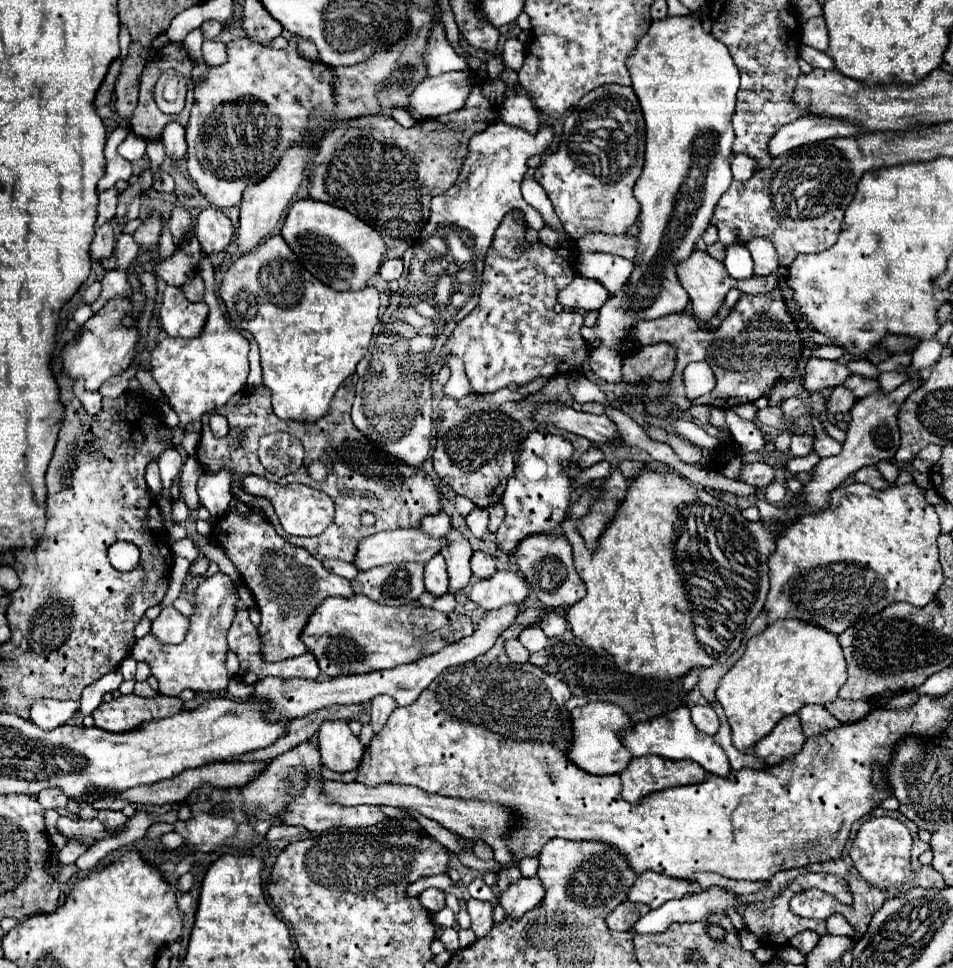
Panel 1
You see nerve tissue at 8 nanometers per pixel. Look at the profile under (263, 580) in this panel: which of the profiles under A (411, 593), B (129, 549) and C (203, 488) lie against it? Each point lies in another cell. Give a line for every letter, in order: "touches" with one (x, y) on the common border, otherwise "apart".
A: touches (351, 587)
B: apart
C: touches (226, 513)

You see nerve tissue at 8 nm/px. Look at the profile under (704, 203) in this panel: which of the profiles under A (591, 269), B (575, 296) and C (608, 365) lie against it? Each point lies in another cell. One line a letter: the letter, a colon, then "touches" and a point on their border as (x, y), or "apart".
A: touches (627, 280)
B: touches (603, 304)
C: touches (610, 347)

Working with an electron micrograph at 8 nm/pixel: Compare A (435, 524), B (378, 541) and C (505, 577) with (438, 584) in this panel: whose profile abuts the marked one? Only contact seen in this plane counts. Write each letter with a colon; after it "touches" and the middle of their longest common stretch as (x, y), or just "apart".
A: apart
B: touches (432, 557)
C: apart

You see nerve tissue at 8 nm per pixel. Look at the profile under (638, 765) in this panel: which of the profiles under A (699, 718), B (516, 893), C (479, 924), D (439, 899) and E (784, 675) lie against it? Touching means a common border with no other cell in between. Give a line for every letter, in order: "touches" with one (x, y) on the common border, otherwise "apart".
A: apart
B: apart
C: apart
D: apart
E: apart

